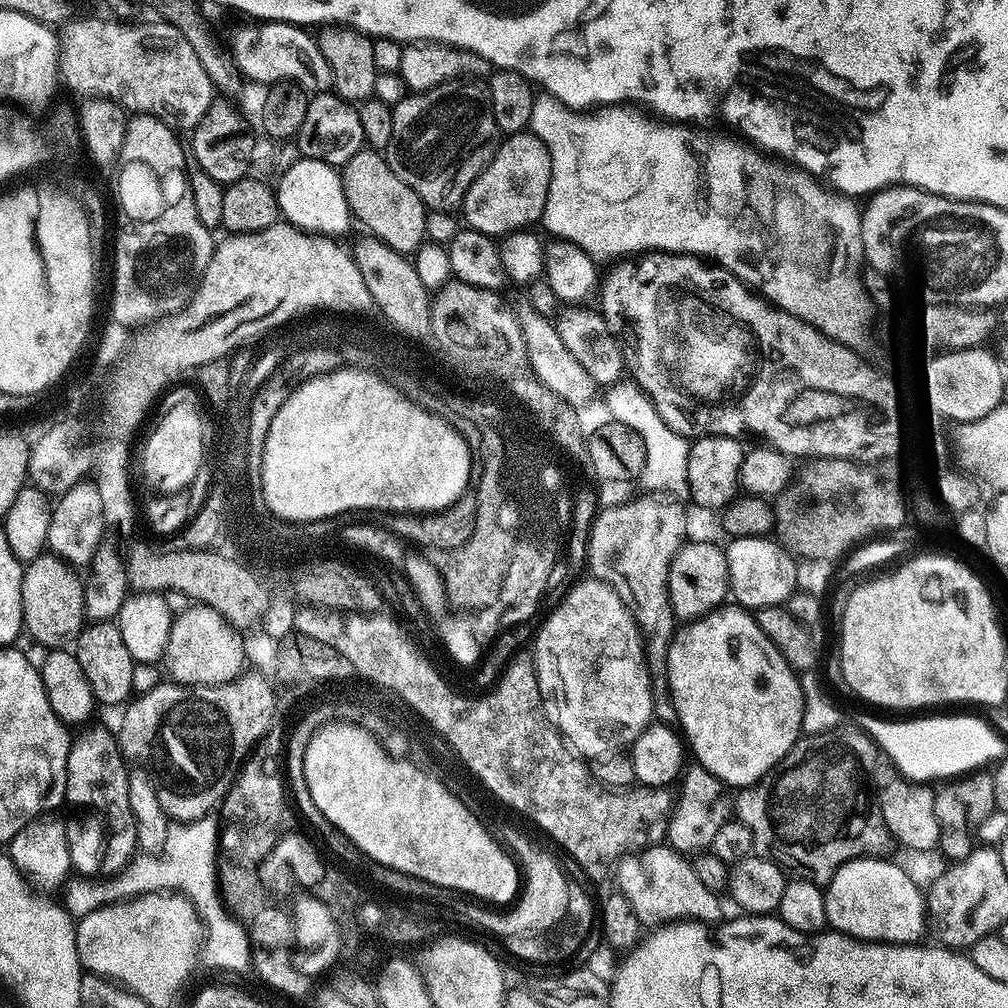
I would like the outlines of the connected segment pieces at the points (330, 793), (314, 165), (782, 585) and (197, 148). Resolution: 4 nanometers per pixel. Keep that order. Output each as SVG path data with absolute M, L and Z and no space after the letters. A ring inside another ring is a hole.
M329 723L316 729L313 736L308 739L308 745L304 748L304 777L306 778L306 786L310 790L310 798L314 798L314 806L318 806L318 810L322 810L324 817L334 826L338 826L338 830L342 830L342 834L346 834L346 838L350 838L350 842L354 842L354 846L358 846L368 860L377 865L385 864L394 870L402 870L406 874L417 876L426 882L434 882L440 888L452 888L455 892L467 894L469 897L471 897L470 895L477 896L477 901L487 902L492 906L502 906L510 894L510 889L515 888L519 883L516 881L516 872L512 872L510 865L502 862L502 851L497 851L497 848L492 845L492 841L487 841L486 838L481 837L478 829L476 829L476 824L470 822L469 816L462 814L462 810L458 806L454 806L450 802L450 798L443 797L437 784L428 781L429 776L428 772L416 768L410 761L405 762L403 766L396 765L390 758L390 754L379 745L378 740L357 724Z
M296 158L296 161L285 170L280 176L280 184L275 185L276 201L280 207L280 216L287 223L296 228L301 228L303 232L315 232L321 236L340 238L340 235L350 224L350 213L348 203L344 197L344 187L340 182L340 172L333 165L322 162L321 160L305 160Z
M738 536L727 541L724 557L728 567L730 596L739 607L749 610L775 608L797 591L796 562L791 553L768 536Z
M213 99L206 114L190 132L194 157L211 180L221 186L227 186L249 175L250 165L253 163L253 152L258 141L256 136L252 137L251 131L253 132L253 129L248 121L231 100Z

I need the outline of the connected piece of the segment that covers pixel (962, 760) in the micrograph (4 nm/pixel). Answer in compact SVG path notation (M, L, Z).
M860 714L854 724L871 737L879 751L881 748L889 763L895 765L909 780L920 783L957 778L985 767L989 761L990 764L998 762L1007 755L1007 739L985 717L982 719L972 714L928 715L932 714L892 721Z

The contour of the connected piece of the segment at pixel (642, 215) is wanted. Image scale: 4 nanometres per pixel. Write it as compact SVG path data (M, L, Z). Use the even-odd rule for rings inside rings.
M547 94L536 96L534 110L530 114L530 130L546 146L552 163L542 224L553 232L551 235L555 239L573 243L600 262L660 252L661 121L643 114L648 115L627 103L577 110Z

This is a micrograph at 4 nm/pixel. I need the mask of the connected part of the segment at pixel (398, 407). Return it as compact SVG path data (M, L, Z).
M376 375L376 384L368 384L368 380L352 380L352 384L320 384L320 376L314 376L305 380L299 387L292 389L286 400L271 413L272 421L266 424L265 452L262 460L262 492L267 504L272 508L277 504L288 504L288 512L296 522L324 522L329 518L343 517L344 508L336 504L332 496L344 496L344 504L348 508L364 507L366 511L384 512L383 514L423 514L426 512L441 512L448 508L469 491L471 478L472 454L468 444L463 440L463 435L451 429L446 424L439 424L431 416L427 416L424 410L410 407L410 402L405 402L395 397L391 390L380 392L380 388L386 387L386 380L382 375Z

